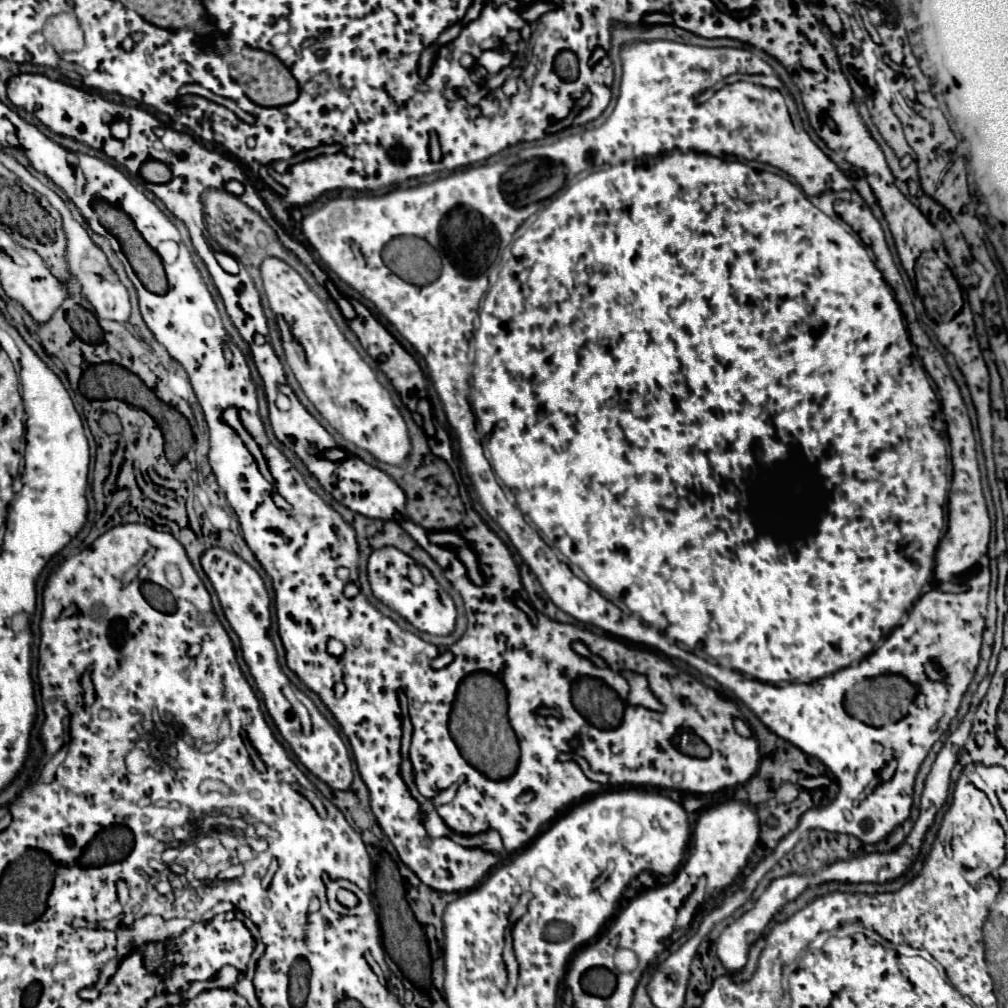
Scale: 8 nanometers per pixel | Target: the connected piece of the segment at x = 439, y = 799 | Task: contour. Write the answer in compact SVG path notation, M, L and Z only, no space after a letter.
M456 782L452 784L449 788L440 792L439 795L435 797L435 812L440 805L449 803L453 800L460 783L461 782Z

